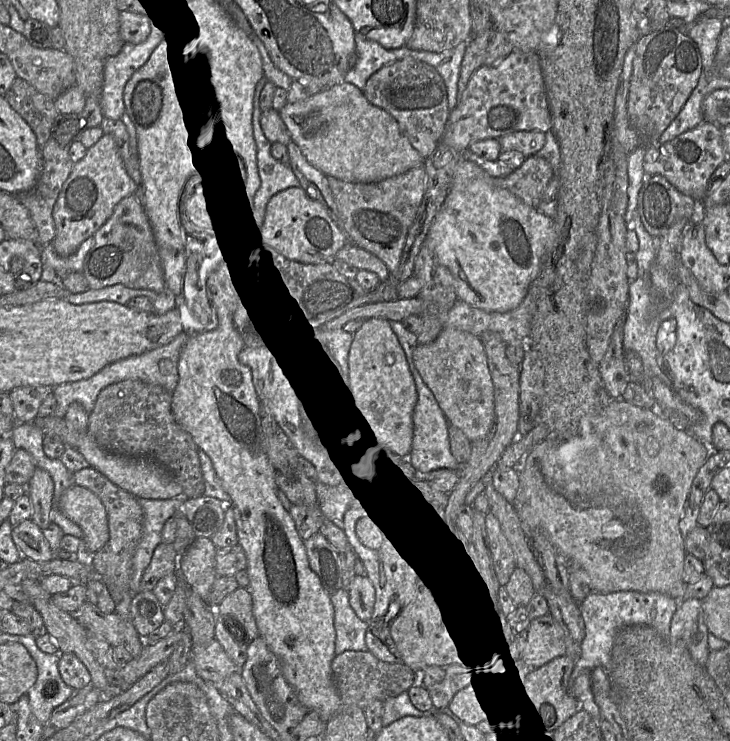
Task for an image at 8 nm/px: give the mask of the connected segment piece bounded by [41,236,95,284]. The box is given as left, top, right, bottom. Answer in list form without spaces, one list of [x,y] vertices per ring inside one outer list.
[[[91,236],[81,243],[77,251],[67,257],[58,255],[51,243],[41,246],[43,262],[42,280],[60,284],[61,276],[68,272],[82,273],[84,260],[94,245],[94,237]]]

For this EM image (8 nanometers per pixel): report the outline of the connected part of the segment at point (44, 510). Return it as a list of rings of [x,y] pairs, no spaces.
[[[36,467],[27,485],[33,513],[30,520],[41,529],[52,523],[52,512],[56,509],[54,497],[54,481],[50,474],[42,468]]]

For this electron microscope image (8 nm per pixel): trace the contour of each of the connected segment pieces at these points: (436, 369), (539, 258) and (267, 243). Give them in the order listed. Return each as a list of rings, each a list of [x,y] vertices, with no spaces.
[[[445,327],[433,342],[416,346],[412,360],[422,381],[442,410],[448,429],[452,427],[460,431],[470,442],[470,448],[482,441],[493,424],[493,384],[482,340],[469,332]]]
[[[460,156],[453,171],[448,193],[430,225],[423,243],[428,246],[435,262],[449,270],[454,280],[454,288],[458,301],[485,312],[506,313],[517,308],[522,302],[531,282],[540,273],[544,256],[555,247],[555,222],[552,218],[541,213],[537,207],[527,205],[509,190],[495,185],[494,180],[496,178],[498,177],[486,173],[476,162]]]
[[[290,187],[275,193],[264,203],[260,212],[258,225],[256,229],[256,241],[259,243],[261,247],[270,251],[276,257],[287,262],[297,264],[322,264],[332,262],[332,260],[335,259],[336,253],[347,243],[347,236],[344,233],[344,231],[334,223],[334,221],[330,218],[325,208],[320,203],[309,198],[302,188]]]

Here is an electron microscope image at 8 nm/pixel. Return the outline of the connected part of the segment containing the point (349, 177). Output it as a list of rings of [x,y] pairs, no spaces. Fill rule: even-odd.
[[[340,82],[278,111],[305,159],[326,176],[350,183],[373,183],[423,166],[424,158],[401,133],[397,121],[371,104],[357,86]]]

